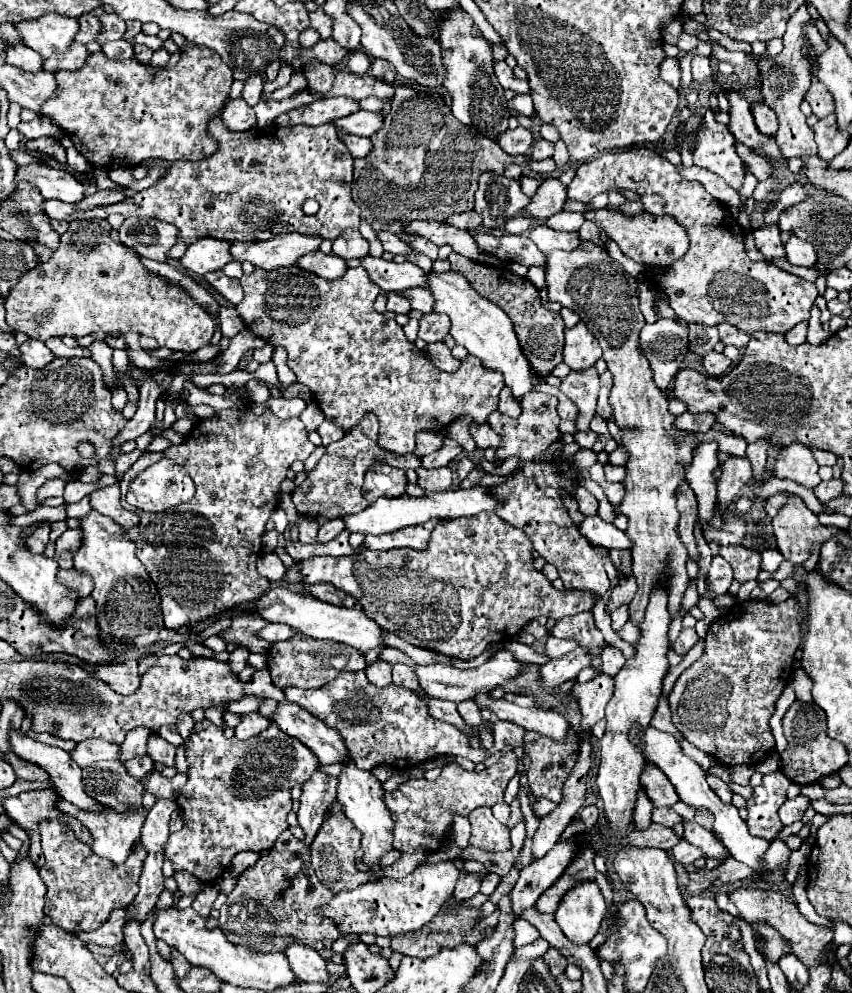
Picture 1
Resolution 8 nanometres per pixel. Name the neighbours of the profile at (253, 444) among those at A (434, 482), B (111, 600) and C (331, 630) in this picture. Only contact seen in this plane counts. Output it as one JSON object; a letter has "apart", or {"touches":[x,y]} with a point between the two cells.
{"A":"apart","B":{"touches":[148,575]},"C":{"touches":[261,595]}}

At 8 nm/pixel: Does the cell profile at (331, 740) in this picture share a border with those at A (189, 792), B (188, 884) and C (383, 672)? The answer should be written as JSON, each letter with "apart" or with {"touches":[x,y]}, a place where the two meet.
{"A":{"touches":[297,740]},"B":"apart","C":"apart"}

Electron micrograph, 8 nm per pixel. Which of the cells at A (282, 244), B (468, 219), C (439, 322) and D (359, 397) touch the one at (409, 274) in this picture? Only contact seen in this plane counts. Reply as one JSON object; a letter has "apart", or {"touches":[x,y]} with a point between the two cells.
{"A":"apart","B":"apart","C":"apart","D":{"touches":[370,278]}}

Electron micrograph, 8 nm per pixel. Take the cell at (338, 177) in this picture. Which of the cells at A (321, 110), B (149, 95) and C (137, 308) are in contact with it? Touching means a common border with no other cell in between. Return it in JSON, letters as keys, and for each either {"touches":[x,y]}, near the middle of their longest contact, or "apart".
{"A":{"touches":[303,124]},"B":{"touches":[210,137]},"C":{"touches":[88,218]}}

